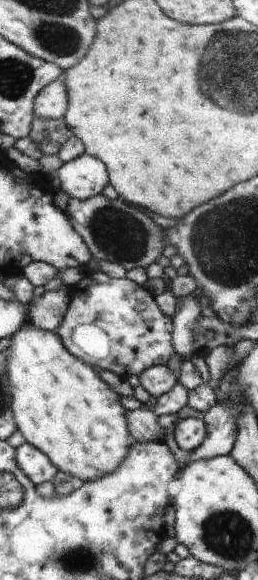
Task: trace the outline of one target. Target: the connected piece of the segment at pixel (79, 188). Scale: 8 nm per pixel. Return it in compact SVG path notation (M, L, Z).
M88 153L64 163L54 176L58 176L64 192L70 197L82 200L100 195L103 188L109 184L106 165Z

